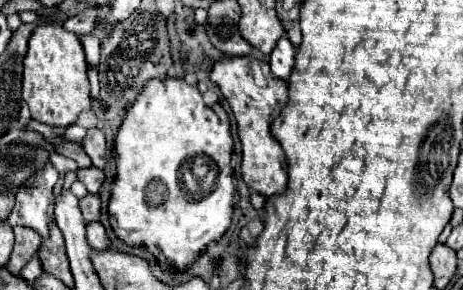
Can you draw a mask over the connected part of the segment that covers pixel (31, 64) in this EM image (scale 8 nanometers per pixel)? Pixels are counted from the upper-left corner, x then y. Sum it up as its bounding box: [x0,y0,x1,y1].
[22,23,90,129]

